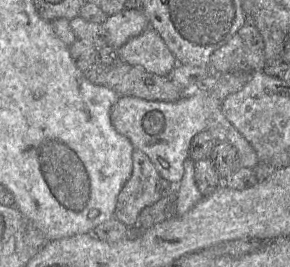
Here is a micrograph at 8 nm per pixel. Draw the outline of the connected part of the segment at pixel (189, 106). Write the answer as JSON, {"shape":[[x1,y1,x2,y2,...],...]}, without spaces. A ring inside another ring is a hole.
{"shape":[[247,71,218,75,216,85,209,91,184,95,175,102,145,100,133,96,119,97,113,105,110,119,115,130,129,139,134,149,145,153,154,164,160,177,178,185,184,175,184,162,194,137,206,130,207,119,229,94,240,90,251,78]]}

